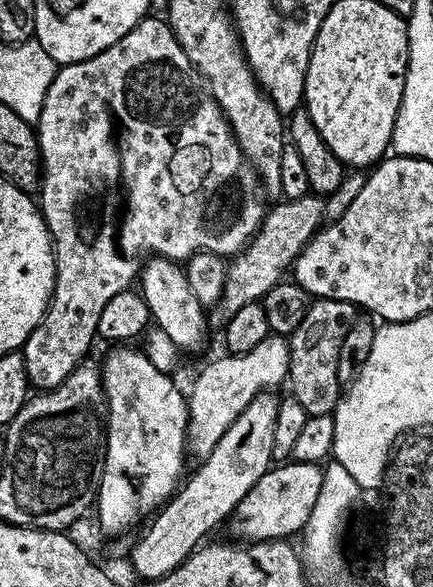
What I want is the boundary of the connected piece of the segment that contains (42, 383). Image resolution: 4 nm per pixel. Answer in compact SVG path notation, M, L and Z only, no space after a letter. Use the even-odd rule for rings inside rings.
M146 16L122 40L110 44L98 56L90 56L81 62L69 62L61 65L50 84L50 92L46 92L44 107L39 122L34 126L36 139L40 145L40 185L38 187L38 209L44 216L44 223L52 236L52 251L56 257L56 286L52 289L52 301L48 303L48 311L44 319L37 324L22 347L29 383L37 391L53 390L74 368L85 361L84 353L92 346L92 338L97 337L98 320L102 316L102 308L118 296L118 292L129 289L137 281L140 267L146 256L156 255L170 258L174 262L183 263L201 250L221 256L235 256L252 241L252 237L260 228L266 213L264 206L265 191L262 189L260 175L248 158L240 151L228 122L220 111L220 105L212 99L212 93L204 85L204 78L196 70L194 64L182 52L171 26L160 16Z

